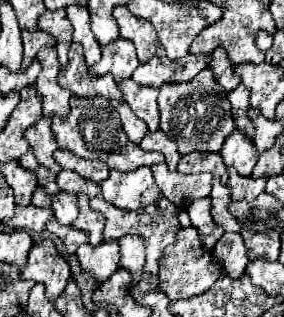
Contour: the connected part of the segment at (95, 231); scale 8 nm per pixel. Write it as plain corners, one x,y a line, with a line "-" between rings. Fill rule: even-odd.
79,196
79,218
71,224
75,230
83,230
89,234
89,244
99,246
103,242
103,216
89,208
89,198

